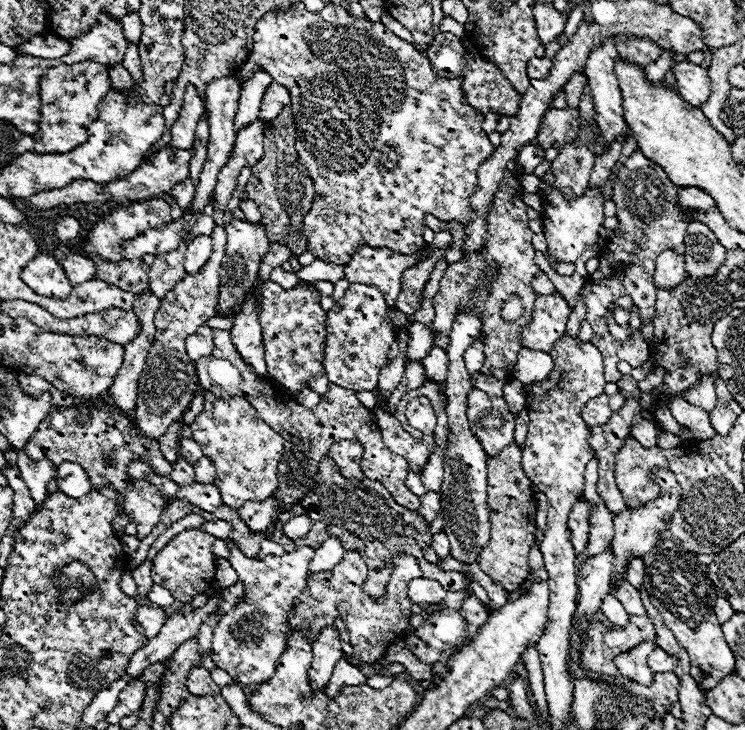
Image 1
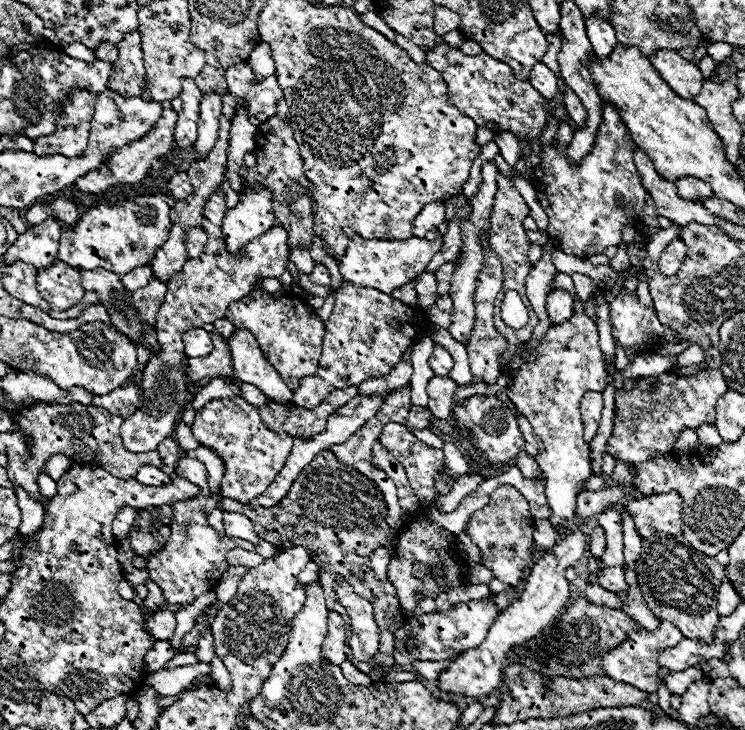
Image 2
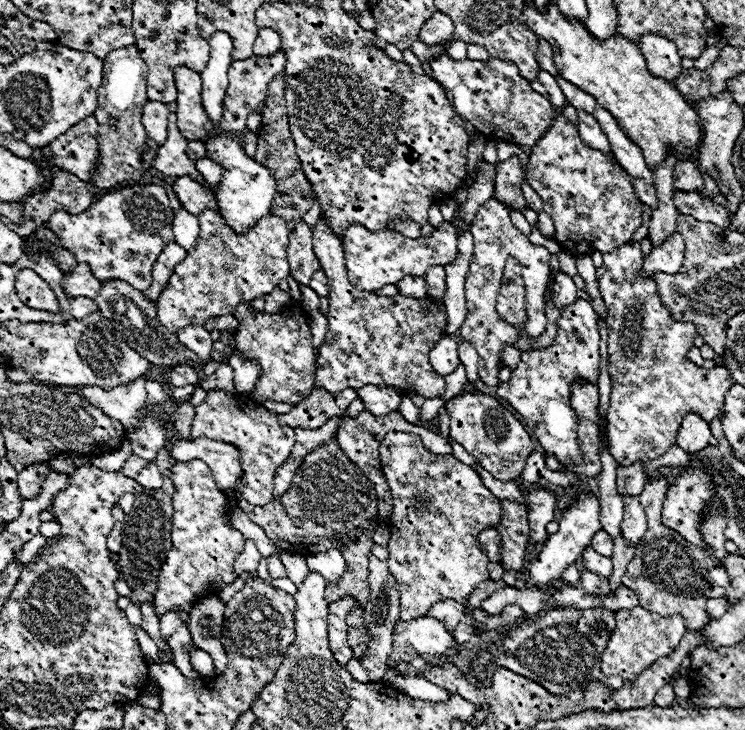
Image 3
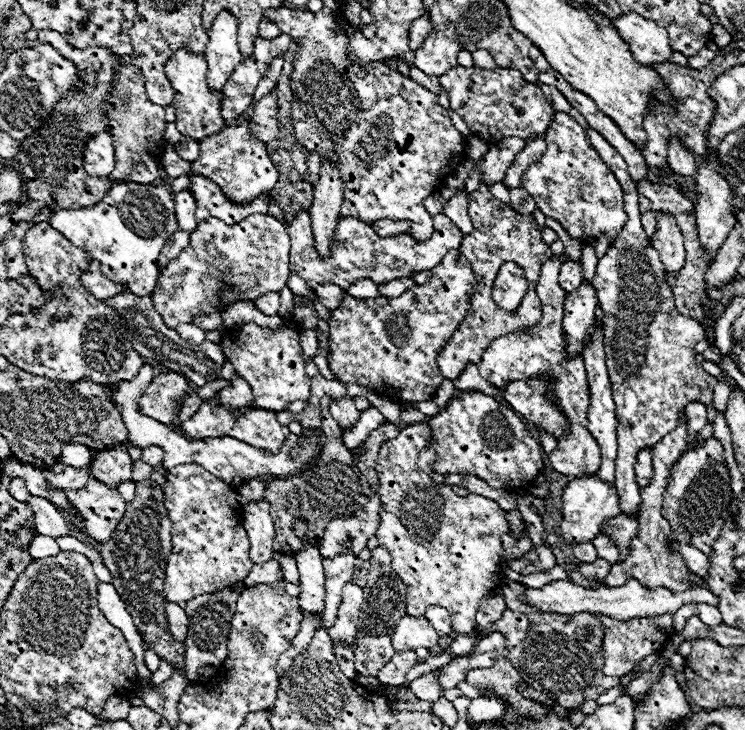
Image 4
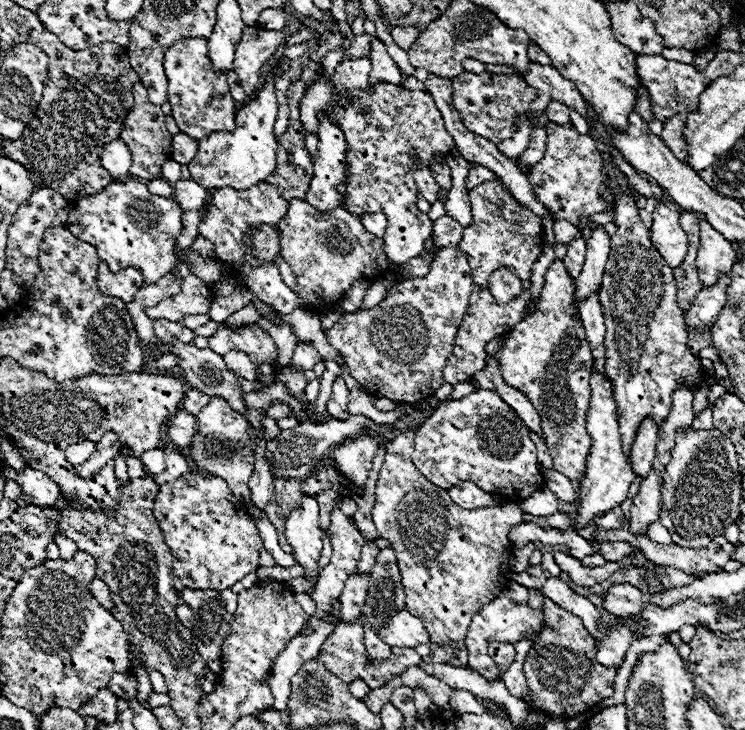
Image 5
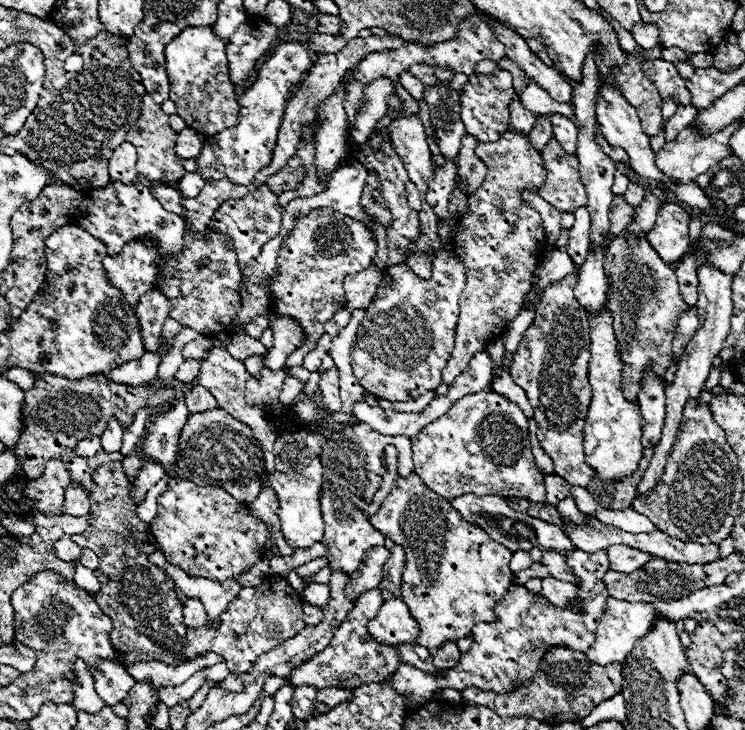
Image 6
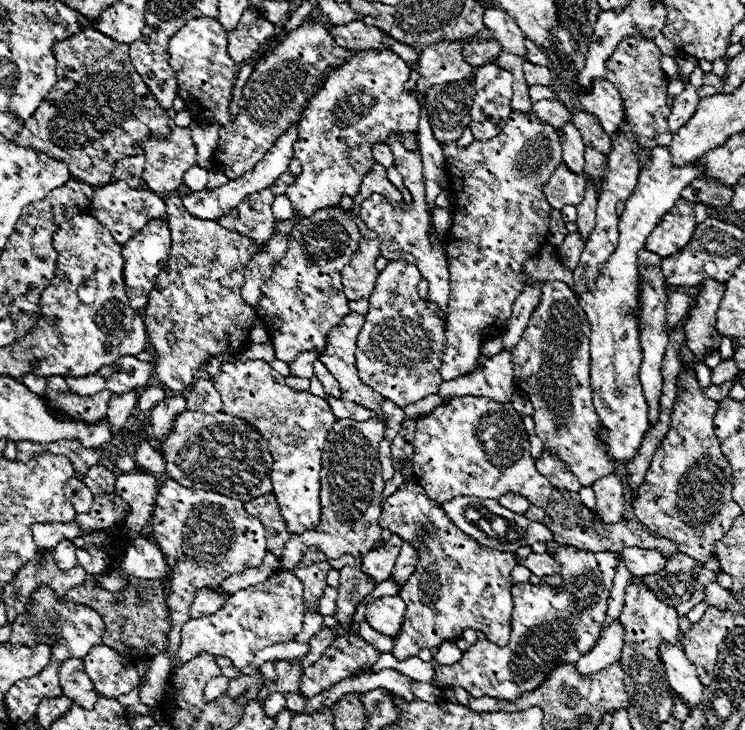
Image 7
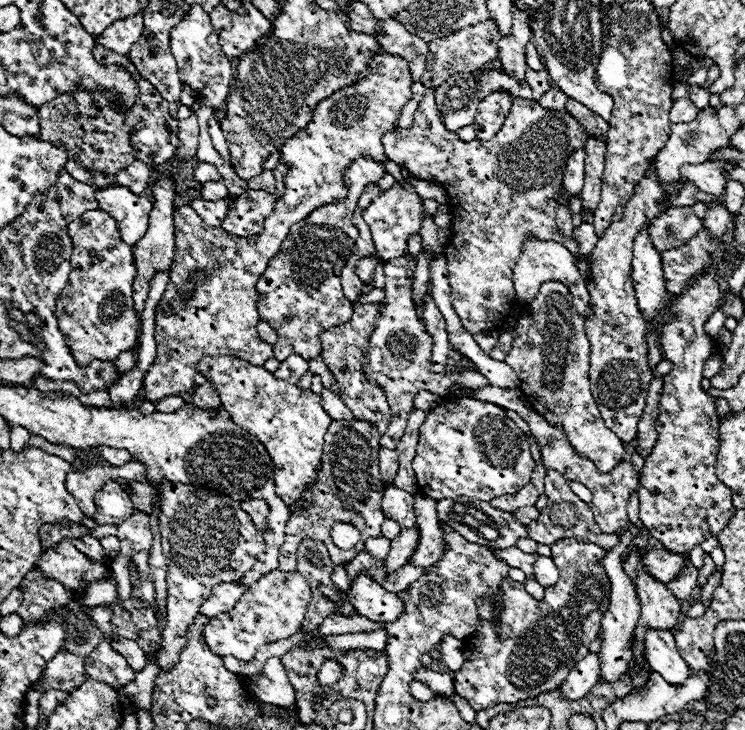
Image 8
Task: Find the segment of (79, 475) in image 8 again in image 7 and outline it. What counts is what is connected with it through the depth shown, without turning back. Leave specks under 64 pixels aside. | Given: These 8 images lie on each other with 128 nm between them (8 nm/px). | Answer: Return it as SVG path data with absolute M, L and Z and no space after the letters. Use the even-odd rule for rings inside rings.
M144 444L136 452L136 468L144 470L144 472L160 474L160 472L164 472L164 460L162 460L160 452L156 452L154 448ZM70 478L64 486L64 494L72 502L72 506L76 506L78 514L88 514L93 502L93 494L82 480Z

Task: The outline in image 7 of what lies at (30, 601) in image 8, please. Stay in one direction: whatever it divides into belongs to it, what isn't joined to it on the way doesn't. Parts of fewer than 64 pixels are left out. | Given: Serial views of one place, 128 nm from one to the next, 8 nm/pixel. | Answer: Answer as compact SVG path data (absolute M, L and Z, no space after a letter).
M38 548L36 558L26 562L14 580L4 586L2 600L8 608L8 622L14 622L18 614L28 610L30 596L40 584L46 584L56 592L56 596L62 598L68 590L72 590L72 586L84 584L84 580L86 572L79 564L72 570L62 571L54 562L52 550Z

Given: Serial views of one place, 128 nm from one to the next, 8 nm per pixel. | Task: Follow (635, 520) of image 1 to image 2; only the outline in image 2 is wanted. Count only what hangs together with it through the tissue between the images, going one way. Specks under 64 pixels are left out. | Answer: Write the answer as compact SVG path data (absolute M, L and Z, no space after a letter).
M672 490L666 494L656 494L642 500L632 500L626 510L634 516L636 528L640 538L652 536L654 530L662 530L666 534L682 534L684 522L682 522L682 496Z

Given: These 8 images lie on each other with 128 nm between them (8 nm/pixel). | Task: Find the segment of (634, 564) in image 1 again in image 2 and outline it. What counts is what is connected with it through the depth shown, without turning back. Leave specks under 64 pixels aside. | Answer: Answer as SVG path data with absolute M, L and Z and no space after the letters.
M626 510L622 512L622 520L624 520L624 564L632 566L640 558L642 542L640 542L640 536L636 532L634 520L632 520L632 516Z

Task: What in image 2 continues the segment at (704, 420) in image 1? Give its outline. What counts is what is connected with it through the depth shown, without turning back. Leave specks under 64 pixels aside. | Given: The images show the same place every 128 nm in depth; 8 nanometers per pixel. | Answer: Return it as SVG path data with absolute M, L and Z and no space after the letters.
M702 424L702 426L698 426L698 434L700 434L700 444L702 446L718 446L718 444L722 444L722 438L720 438L716 426Z

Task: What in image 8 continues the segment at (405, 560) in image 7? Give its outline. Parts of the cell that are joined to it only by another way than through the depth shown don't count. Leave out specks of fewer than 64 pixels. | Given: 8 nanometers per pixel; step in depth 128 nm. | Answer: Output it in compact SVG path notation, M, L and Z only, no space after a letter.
M416 494L414 496L414 512L418 518L420 544L418 544L416 552L412 554L410 562L416 566L432 566L446 552L444 532L440 528L436 512L436 501Z

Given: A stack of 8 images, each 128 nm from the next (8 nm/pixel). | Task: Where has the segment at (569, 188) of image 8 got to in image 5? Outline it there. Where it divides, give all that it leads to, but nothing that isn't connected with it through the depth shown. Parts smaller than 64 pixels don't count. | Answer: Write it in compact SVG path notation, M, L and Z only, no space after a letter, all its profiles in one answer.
M550 102L550 106L546 108L546 114L548 114L548 120L554 122L554 124L568 124L570 122L570 116L568 116L568 106L560 104L560 102Z

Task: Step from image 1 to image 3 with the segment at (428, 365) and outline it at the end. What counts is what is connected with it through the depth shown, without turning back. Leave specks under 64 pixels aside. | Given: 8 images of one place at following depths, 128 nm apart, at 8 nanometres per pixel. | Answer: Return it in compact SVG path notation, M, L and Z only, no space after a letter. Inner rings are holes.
M490 198L488 202L484 202L484 206L480 206L480 210L476 210L474 220L472 220L472 234L474 234L474 254L470 260L468 276L466 276L468 314L466 314L462 328L454 336L444 336L436 342L436 346L430 352L430 364L442 376L452 374L460 364L458 362L458 340L468 340L468 342L472 342L472 346L478 350L478 356L480 356L480 360L478 360L480 380L486 386L498 386L500 384L500 380L498 380L500 356L498 354L500 354L502 346L514 344L522 336L536 338L546 330L544 290L546 290L546 282L548 282L548 274L550 274L550 252L544 246L534 246L528 240L528 236L524 236L520 230L516 230L510 222L506 206L496 198ZM508 256L514 256L526 268L524 280L526 280L526 290L528 290L528 300L526 300L528 320L524 322L524 328L504 322L496 312L496 294L502 286L502 272L504 272L504 264L506 264Z

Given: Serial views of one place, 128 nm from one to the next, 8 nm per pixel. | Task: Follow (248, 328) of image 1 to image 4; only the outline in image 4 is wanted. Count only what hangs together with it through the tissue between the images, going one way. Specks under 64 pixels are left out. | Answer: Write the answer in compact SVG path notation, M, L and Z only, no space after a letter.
M238 374L232 376L228 388L220 390L218 402L230 406L232 410L238 410L238 408L254 408L254 396L252 396L252 390L250 390L248 382L242 380Z

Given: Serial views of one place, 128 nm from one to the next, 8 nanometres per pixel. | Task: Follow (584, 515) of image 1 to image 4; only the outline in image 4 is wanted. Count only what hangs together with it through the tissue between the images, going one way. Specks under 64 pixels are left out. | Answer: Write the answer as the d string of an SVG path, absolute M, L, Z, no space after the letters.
M640 450L634 470L636 470L636 482L638 482L638 486L640 486L640 488L642 488L642 486L648 486L650 478L654 476L654 472L652 472L652 454L650 454L650 450Z

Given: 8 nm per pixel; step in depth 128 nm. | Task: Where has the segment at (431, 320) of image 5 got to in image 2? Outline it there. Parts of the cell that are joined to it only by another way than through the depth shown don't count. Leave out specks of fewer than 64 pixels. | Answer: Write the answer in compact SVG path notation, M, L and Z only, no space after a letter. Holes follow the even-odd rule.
M342 282L342 286L334 294L334 310L332 316L326 322L326 334L322 344L322 358L316 376L312 380L302 380L300 388L294 392L292 402L304 408L318 406L332 390L336 388L348 388L348 386L360 386L364 380L370 378L382 378L390 374L396 364L402 360L402 352L416 340L416 334L420 336L424 332L424 312L412 306L404 306L404 302L390 298L388 294L376 290L376 288L356 288L350 282ZM432 376L430 384L428 384L428 396L430 396L430 406L428 410L436 416L436 418L450 418L454 402L452 396L456 392L456 384L450 378L440 378L440 376Z

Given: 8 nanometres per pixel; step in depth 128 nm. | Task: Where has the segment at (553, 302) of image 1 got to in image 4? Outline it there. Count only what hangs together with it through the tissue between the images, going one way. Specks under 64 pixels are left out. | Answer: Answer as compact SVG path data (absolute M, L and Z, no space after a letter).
M566 260L562 264L562 270L560 270L560 286L566 290L566 292L572 292L576 290L576 286L580 286L582 282L582 276L584 276L584 270L582 270L582 262L574 262L574 260Z

